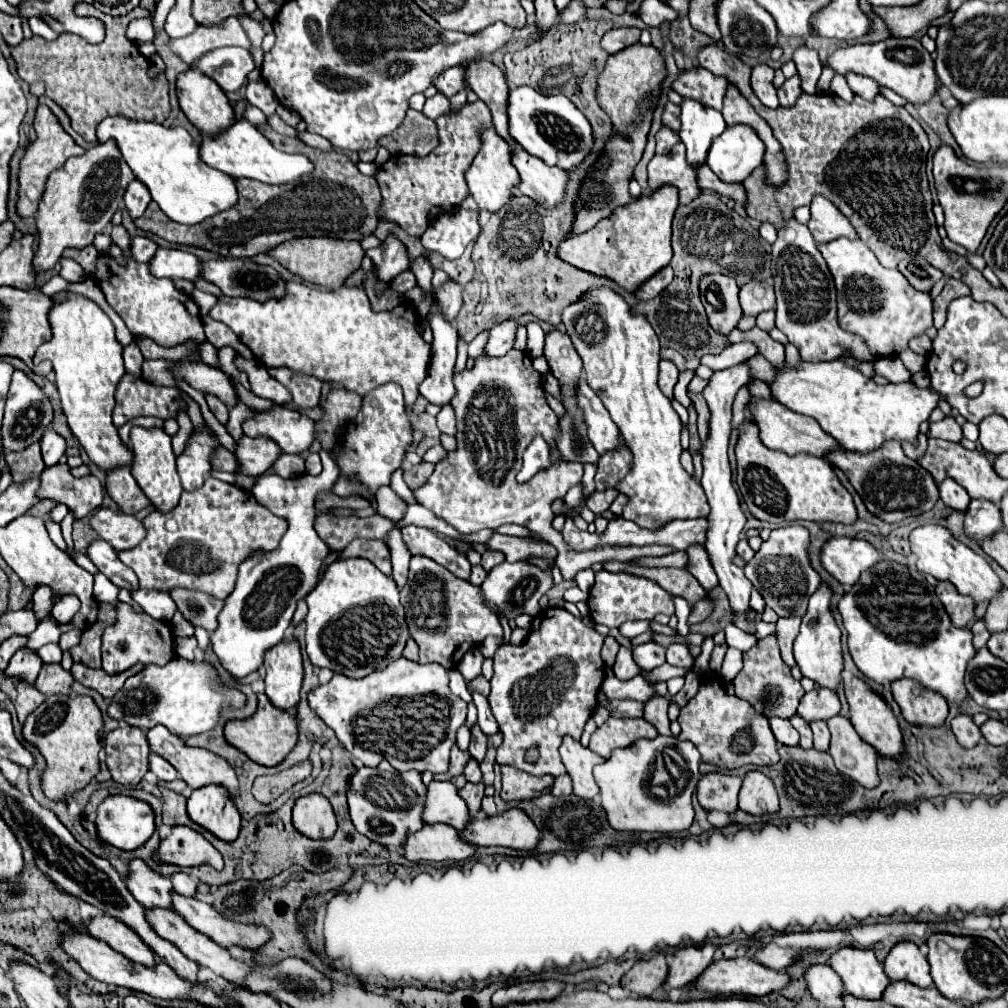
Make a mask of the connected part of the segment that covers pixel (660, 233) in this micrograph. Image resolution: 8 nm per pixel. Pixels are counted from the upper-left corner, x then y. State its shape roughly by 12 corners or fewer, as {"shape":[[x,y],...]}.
{"shape":[[659,188],[557,256],[635,290],[673,256],[675,188]]}

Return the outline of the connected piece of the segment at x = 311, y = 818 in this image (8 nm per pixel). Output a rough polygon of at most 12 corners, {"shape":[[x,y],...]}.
{"shape":[[323,794],[295,800],[293,826],[307,838],[331,838],[337,820]]}

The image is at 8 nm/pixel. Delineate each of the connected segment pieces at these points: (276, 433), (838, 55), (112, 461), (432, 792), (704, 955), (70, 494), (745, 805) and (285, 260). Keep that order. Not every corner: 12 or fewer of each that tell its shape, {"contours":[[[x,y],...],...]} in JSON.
{"contours":[[[287,406],[253,410],[249,438],[265,436],[285,454],[315,440],[313,420]],[[915,38],[839,48],[839,76],[869,76],[911,104],[937,92],[929,52]],[[71,292],[49,310],[73,436],[103,470],[131,464],[111,422],[125,374],[113,322]],[[451,782],[427,786],[423,822],[469,824],[467,804]],[[715,944],[679,948],[663,986],[683,990],[713,962]],[[69,466],[41,472],[37,498],[65,504],[81,520],[101,508],[103,484]],[[749,772],[739,792],[747,814],[773,814],[779,798],[771,780]],[[295,238],[273,256],[303,280],[335,290],[365,250],[337,238]]]}

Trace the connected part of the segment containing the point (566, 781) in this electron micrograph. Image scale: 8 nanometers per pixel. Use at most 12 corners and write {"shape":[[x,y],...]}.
{"shape":[[567,774],[555,778],[553,796],[571,794],[571,778]]}

